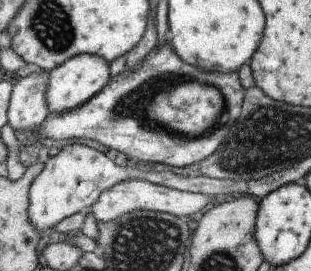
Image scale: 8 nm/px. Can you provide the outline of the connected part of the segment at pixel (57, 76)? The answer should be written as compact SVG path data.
M89 53L72 56L53 70L48 71L46 88L48 115L65 112L82 105L91 96L97 94L108 83L109 79L109 63L105 62L105 59Z

